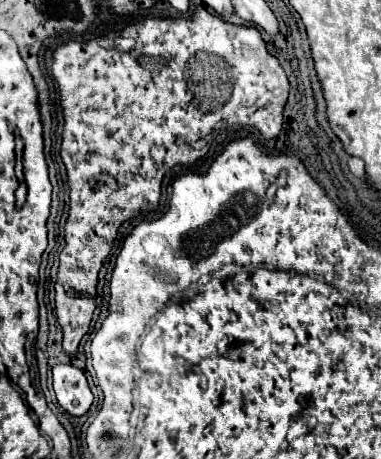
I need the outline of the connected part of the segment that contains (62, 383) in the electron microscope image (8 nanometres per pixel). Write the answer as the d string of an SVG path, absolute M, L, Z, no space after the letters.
M72 364L52 368L52 386L58 404L72 416L84 416L92 406L92 392L82 370Z

